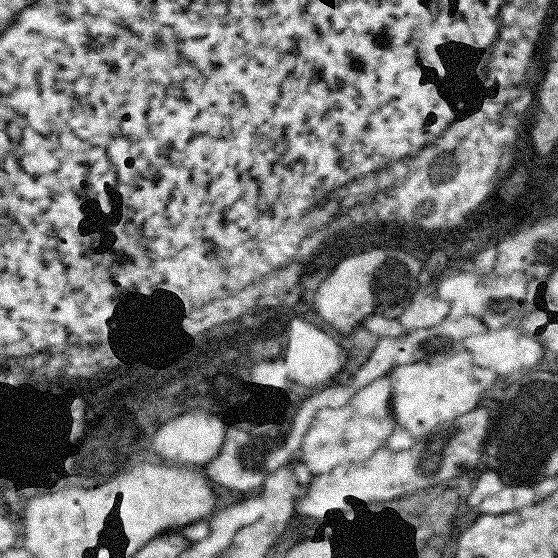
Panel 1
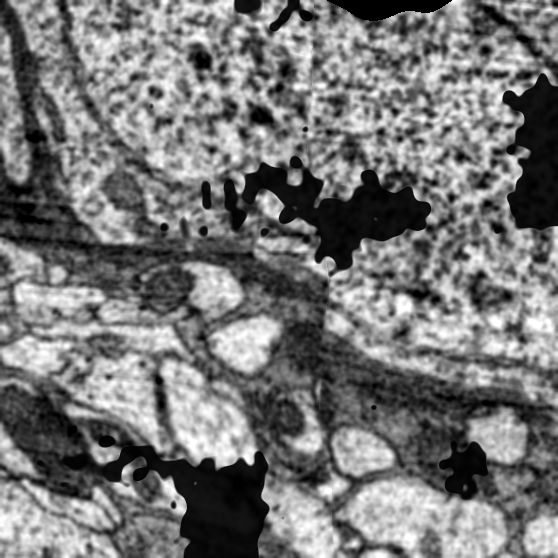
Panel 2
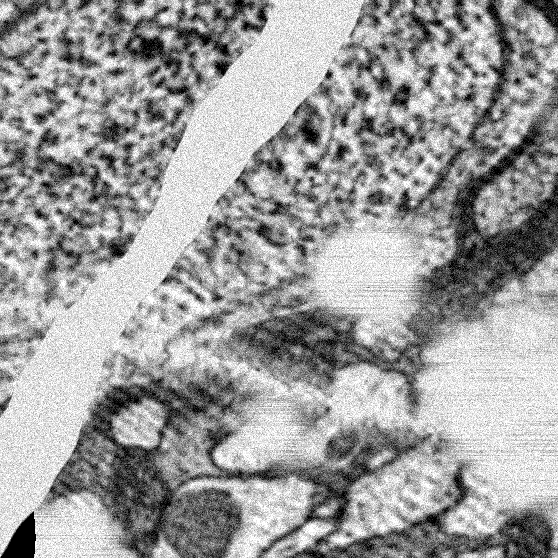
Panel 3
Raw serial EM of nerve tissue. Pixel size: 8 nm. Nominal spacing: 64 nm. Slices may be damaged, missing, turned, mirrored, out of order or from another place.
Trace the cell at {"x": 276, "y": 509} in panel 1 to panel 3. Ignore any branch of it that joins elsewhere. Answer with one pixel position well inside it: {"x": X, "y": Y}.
{"x": 411, "y": 490}

